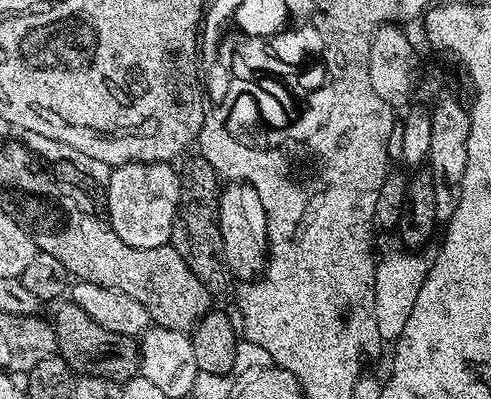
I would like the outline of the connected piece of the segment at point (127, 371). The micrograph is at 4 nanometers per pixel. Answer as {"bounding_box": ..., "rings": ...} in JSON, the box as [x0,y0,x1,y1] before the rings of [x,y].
{"bounding_box":[53,303,140,382],"rings":[[[60,303],[56,307],[53,325],[56,332],[58,355],[79,376],[99,376],[108,382],[122,382],[140,375],[139,340],[134,336],[113,334],[105,326],[97,326],[89,314],[80,314]]]}

